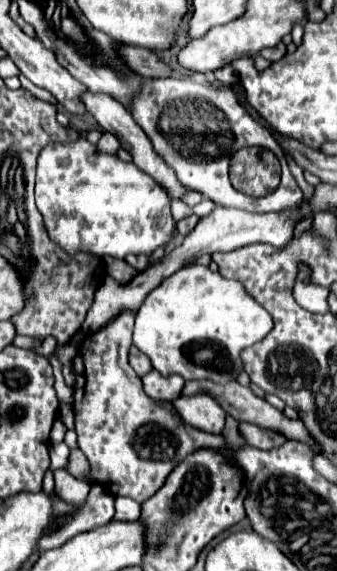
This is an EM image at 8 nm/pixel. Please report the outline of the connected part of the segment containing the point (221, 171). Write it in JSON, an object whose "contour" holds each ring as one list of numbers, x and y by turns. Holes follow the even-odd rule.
{"contour":[[159,78,145,80,145,94,133,102,133,118,151,138,153,148,175,170,179,182,187,190,197,190,205,198,211,198,219,206,239,208,247,212,293,212,303,206,303,192,289,172,287,160,271,132,257,124,235,100,229,90,213,90,201,78],[245,146,269,148,281,162,281,184,275,192,263,198,247,196,235,190,229,182,229,160]]}

